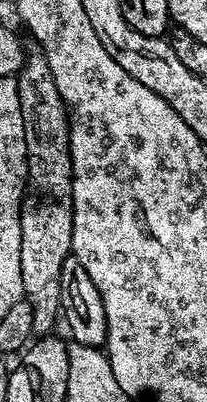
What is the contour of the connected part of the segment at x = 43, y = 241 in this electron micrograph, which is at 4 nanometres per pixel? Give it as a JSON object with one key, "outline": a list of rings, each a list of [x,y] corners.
{"outline":[[[41,53],[25,59],[18,71],[18,91],[20,92],[20,112],[24,116],[24,136],[26,137],[26,155],[28,156],[28,176],[26,192],[22,195],[22,211],[20,212],[20,280],[22,281],[22,297],[32,306],[33,333],[46,336],[54,325],[59,325],[62,313],[60,300],[60,268],[64,268],[64,260],[71,257],[72,248],[72,156],[70,155],[70,115],[66,102],[54,83],[52,72]]]}

